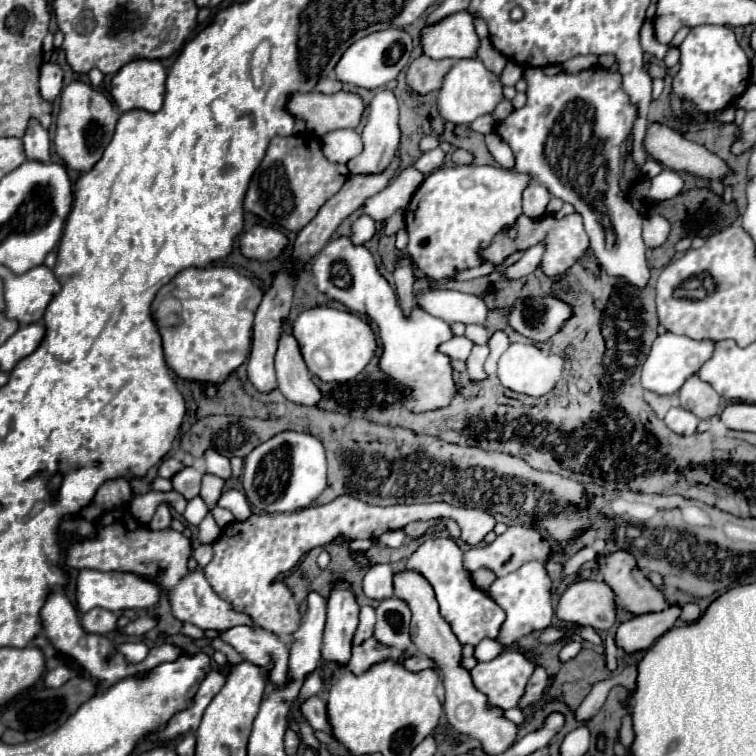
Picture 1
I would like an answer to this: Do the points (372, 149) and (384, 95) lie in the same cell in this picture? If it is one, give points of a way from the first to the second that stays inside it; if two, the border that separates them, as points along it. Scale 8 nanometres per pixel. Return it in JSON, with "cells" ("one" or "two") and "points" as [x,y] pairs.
{"cells":"one","points":[[377,122]]}

